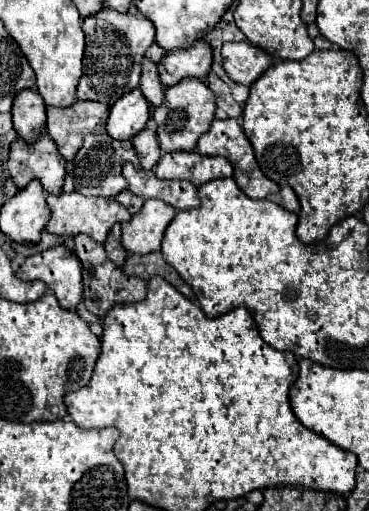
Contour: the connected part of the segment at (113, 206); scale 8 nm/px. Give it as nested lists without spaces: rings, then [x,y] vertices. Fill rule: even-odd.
[[[61,192],[57,196],[49,194],[47,204],[51,208],[51,218],[45,226],[47,232],[57,236],[75,236],[75,234],[89,234],[97,242],[105,242],[107,232],[115,222],[127,222],[131,218],[129,210],[119,204],[115,198],[93,198],[93,196],[81,196],[79,192]]]

